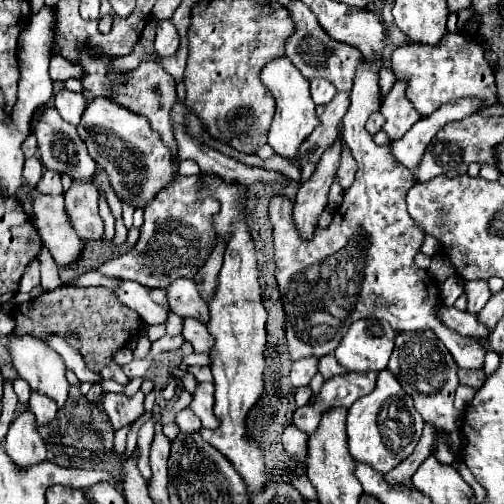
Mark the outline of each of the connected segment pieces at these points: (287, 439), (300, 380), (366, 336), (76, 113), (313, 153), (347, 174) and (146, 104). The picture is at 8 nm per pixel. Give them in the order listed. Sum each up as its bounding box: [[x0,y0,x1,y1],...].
[[281,425,307,461],[291,357,319,387],[335,319,395,371],[55,91,87,125],[293,93,349,167],[335,143,357,189],[113,61,177,159]]

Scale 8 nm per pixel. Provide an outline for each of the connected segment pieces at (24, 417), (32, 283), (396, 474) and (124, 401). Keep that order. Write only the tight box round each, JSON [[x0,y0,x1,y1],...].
[[5,411,47,469],[18,261,40,293],[385,425,437,489],[103,391,145,431]]

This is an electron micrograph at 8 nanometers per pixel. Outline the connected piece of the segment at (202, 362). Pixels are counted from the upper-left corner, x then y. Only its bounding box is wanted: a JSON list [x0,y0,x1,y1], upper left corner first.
[182,353,211,366]

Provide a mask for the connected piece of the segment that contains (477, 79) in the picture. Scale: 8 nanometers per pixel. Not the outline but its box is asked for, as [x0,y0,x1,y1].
[391,32,497,117]

